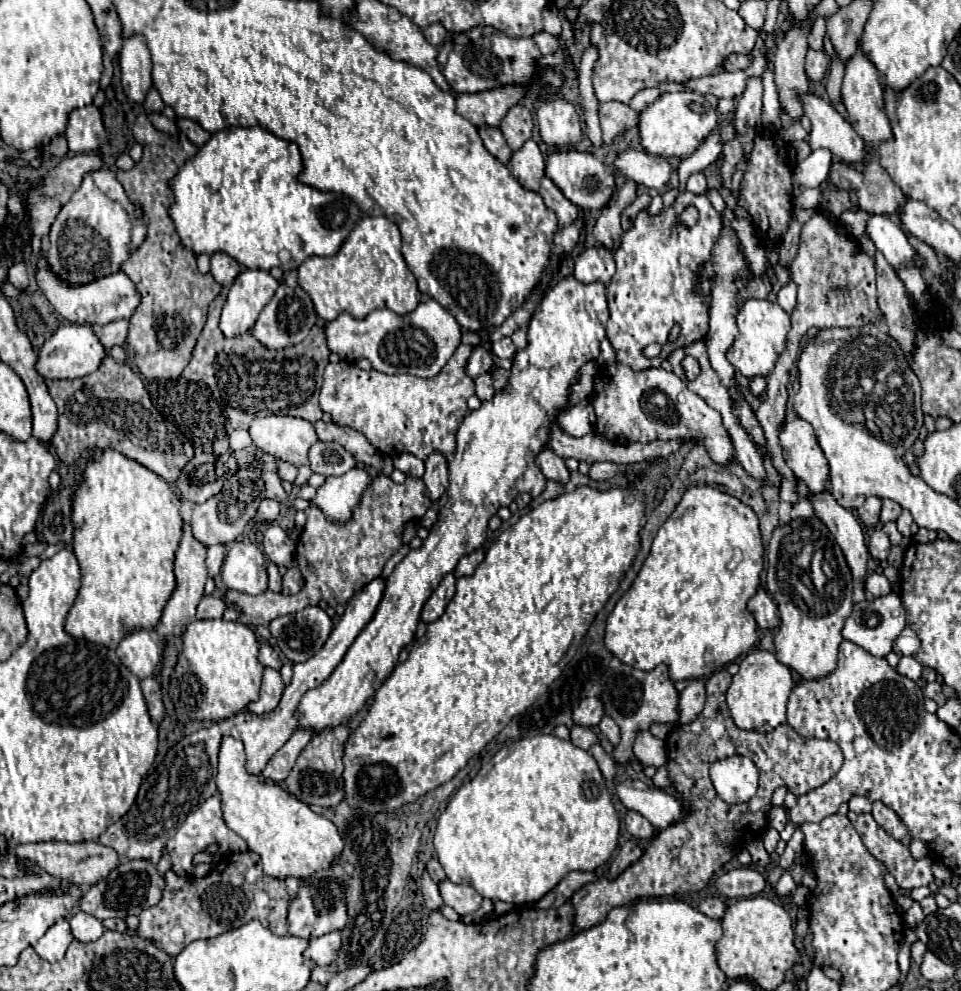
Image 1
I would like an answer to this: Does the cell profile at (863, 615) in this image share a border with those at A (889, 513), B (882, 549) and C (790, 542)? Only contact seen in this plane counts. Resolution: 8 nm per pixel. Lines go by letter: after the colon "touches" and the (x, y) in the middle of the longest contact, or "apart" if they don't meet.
A: apart
B: apart
C: touches (846, 619)

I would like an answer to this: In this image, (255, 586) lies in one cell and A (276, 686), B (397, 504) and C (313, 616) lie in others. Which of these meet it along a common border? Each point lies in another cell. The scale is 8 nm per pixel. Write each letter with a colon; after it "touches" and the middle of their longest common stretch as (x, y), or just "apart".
A: apart
B: touches (247, 593)
C: apart

